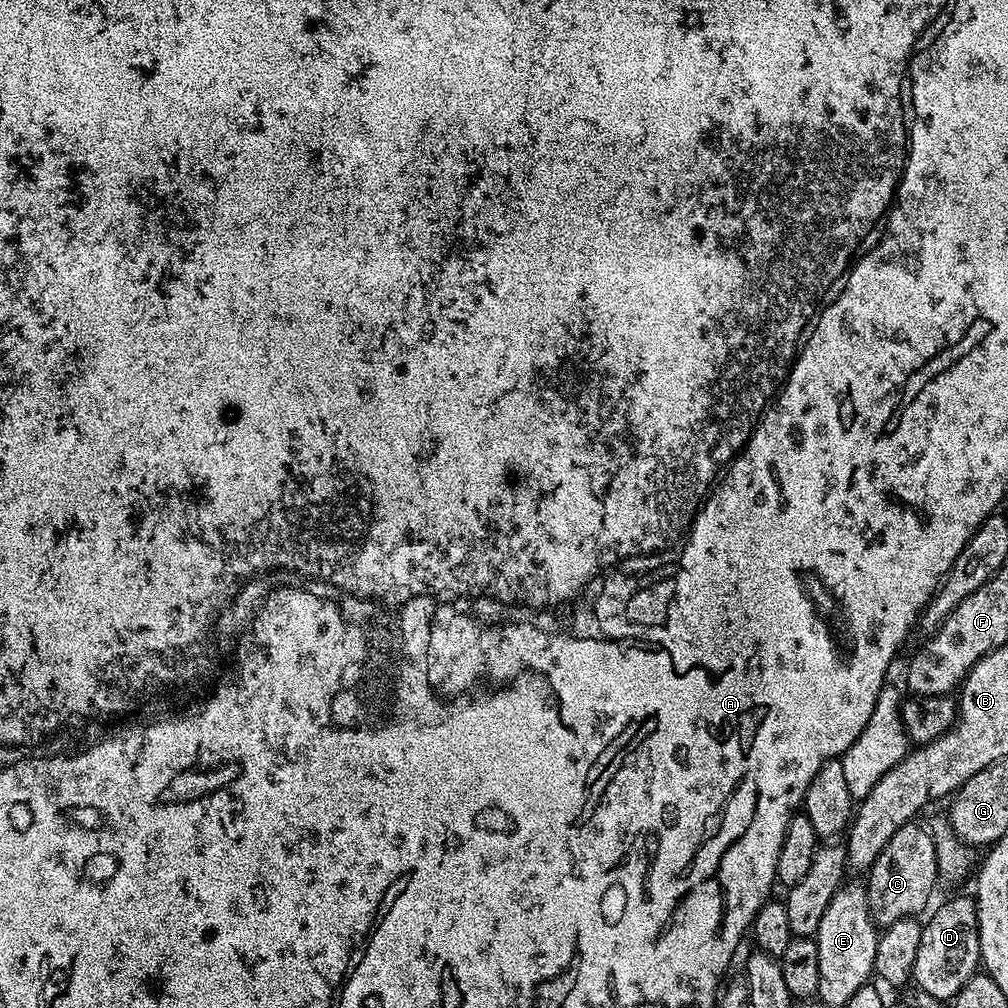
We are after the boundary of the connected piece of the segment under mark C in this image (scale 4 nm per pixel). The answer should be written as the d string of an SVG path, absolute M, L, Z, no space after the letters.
M920 822L902 826L902 830L886 842L886 850L878 854L871 872L866 876L868 909L872 911L872 919L877 925L887 926L899 920L919 917L919 912L927 906L932 896L932 887L938 884L939 875L933 833L929 829L927 832Z

